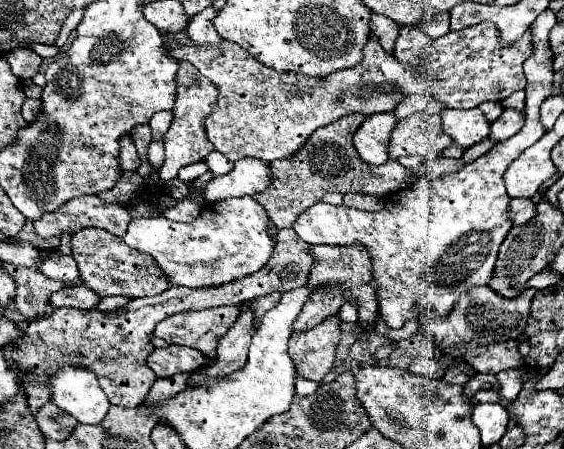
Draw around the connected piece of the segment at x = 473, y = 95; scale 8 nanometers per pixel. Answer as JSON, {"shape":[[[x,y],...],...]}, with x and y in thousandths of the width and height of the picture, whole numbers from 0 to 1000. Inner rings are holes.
{"shape":[[[860,49],[796,71],[764,96],[754,143],[736,149],[686,120],[672,102],[672,85],[658,76],[644,107],[644,134],[633,147],[590,160],[580,174],[495,165],[456,138],[424,98],[402,89],[388,102],[321,102],[303,94],[303,120],[314,134],[339,138],[388,196],[381,245],[363,267],[367,303],[381,334],[402,343],[410,356],[452,347],[484,361],[509,356],[527,343],[562,285],[573,285],[605,258],[626,249],[651,258],[693,249],[729,209],[768,214],[796,241],[846,241],[853,227],[888,227],[913,200],[931,196],[927,138],[945,111],[938,71],[931,71],[913,102],[892,107],[881,94],[881,62]]]}

